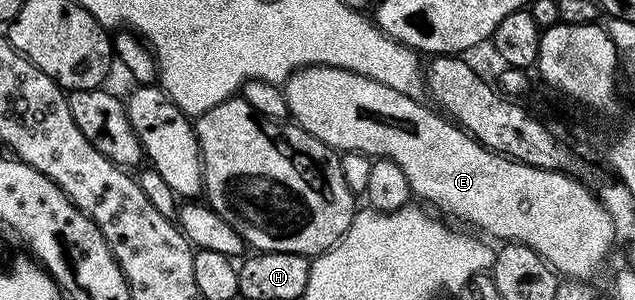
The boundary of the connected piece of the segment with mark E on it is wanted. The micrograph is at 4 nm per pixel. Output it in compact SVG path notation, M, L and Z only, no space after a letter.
M301 67L288 76L282 90L288 114L297 127L318 137L318 141L337 152L361 151L364 155L394 161L406 173L413 196L417 200L425 199L420 200L425 204L433 203L437 212L445 211L469 223L464 224L469 228L477 227L472 229L485 231L480 232L485 236L493 235L488 236L493 240L527 245L565 278L586 281L599 276L603 261L614 247L618 223L596 198L589 184L560 171L538 169L500 155L481 145L439 110L431 111L423 107L418 100L412 99L411 94L398 93L398 89L390 89L390 85L382 85L370 77L341 67Z

